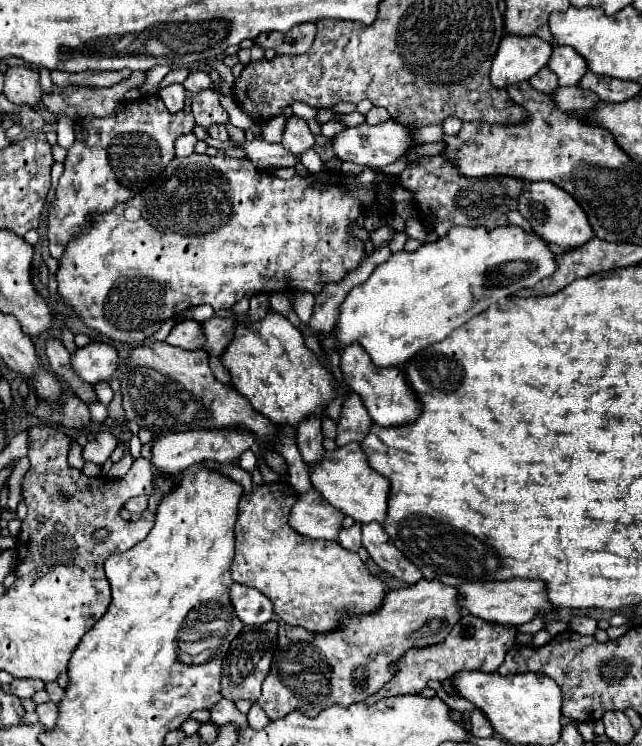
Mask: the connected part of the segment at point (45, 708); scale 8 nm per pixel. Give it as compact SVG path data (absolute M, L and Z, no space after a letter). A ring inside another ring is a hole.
M54 701L40 703L40 705L36 705L36 713L38 713L38 721L44 727L52 727L56 723L56 717L58 717L58 707Z

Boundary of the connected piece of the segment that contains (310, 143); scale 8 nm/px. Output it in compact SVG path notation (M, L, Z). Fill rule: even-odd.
M290 115L282 133L282 145L294 155L300 155L306 149L314 147L314 135L310 133L308 123L296 115Z

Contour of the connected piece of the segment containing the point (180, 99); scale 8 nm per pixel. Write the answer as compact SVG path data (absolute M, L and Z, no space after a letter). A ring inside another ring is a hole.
M178 83L168 85L168 87L164 87L158 95L162 97L164 105L166 105L168 111L172 111L172 113L176 113L176 111L180 111L180 109L184 107L184 101L186 101L184 85L178 85Z

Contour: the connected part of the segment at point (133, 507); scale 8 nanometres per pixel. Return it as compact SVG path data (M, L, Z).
M138 495L138 497L132 497L124 503L124 509L128 509L130 513L142 513L148 505L148 497L146 495Z

